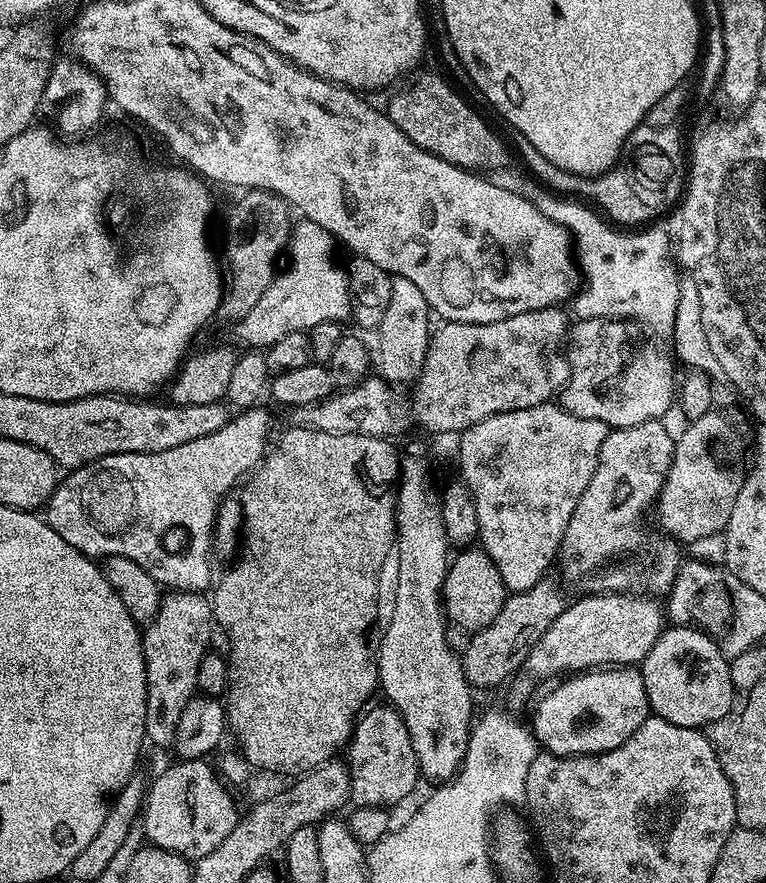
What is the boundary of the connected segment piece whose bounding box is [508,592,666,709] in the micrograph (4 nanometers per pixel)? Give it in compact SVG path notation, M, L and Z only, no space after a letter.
M598 592L584 594L579 598L581 600L577 604L569 603L564 612L554 618L550 630L542 634L519 672L511 677L512 689L508 696L512 699L513 709L522 707L528 699L531 701L532 691L543 680L551 681L565 674L579 674L609 666L639 665L646 654L650 654L650 646L658 642L666 627L665 609L651 596Z

